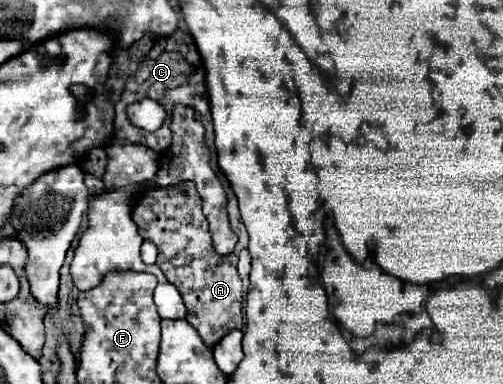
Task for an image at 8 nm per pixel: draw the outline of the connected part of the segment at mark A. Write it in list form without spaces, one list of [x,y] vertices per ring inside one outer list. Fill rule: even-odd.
[[[185,181],[177,187],[147,187],[139,197],[133,209],[133,221],[139,227],[139,235],[157,247],[157,265],[165,273],[167,281],[173,283],[185,305],[187,305],[187,321],[199,331],[205,345],[215,345],[229,331],[243,329],[243,289],[241,277],[237,273],[237,255],[221,257],[213,253],[209,223],[201,211],[201,197],[195,189],[195,183]]]

